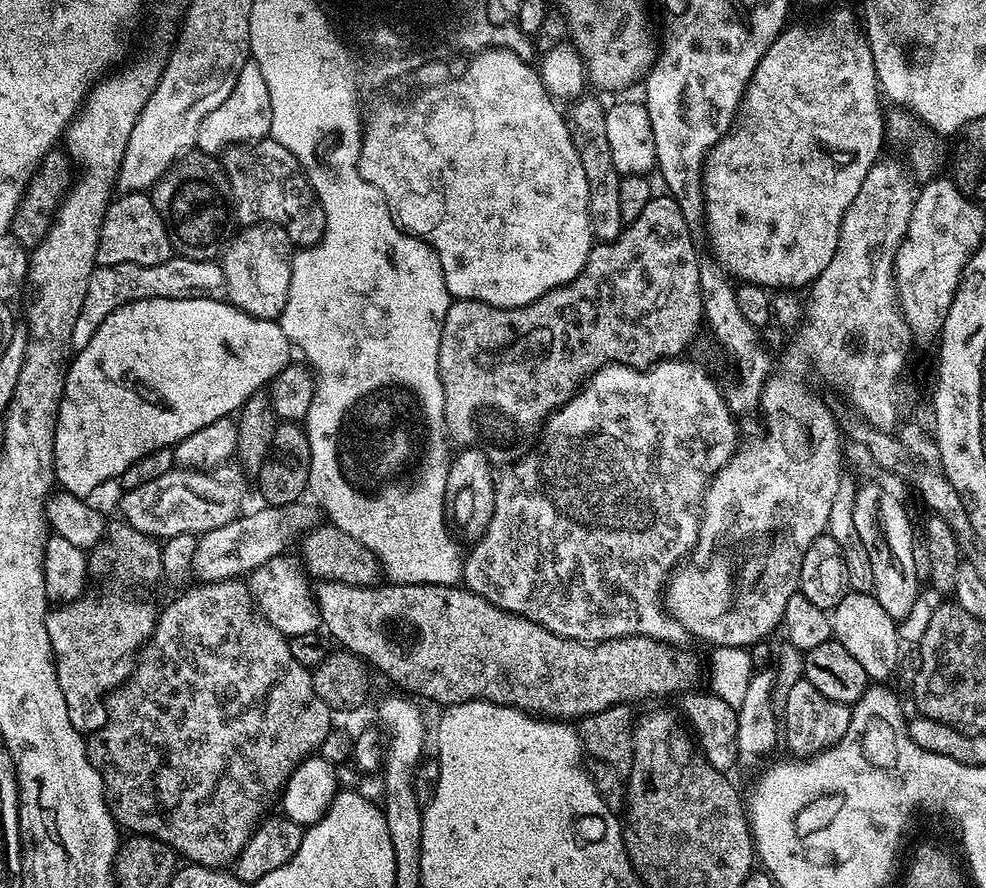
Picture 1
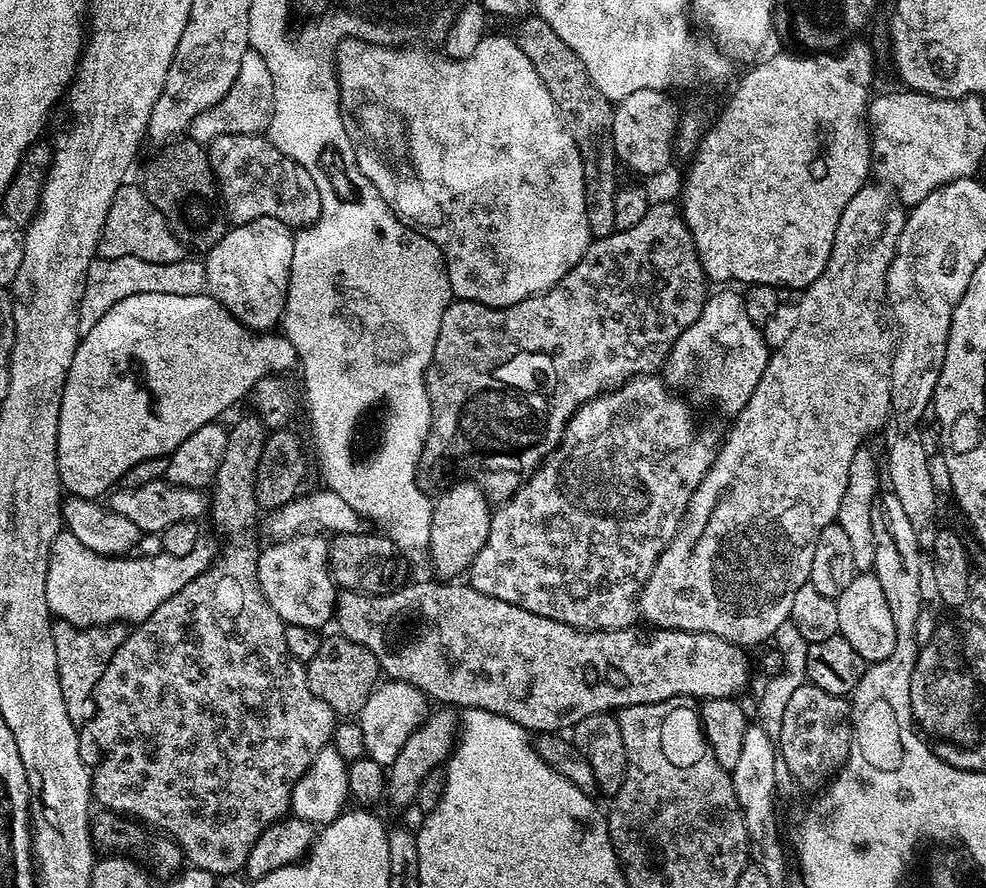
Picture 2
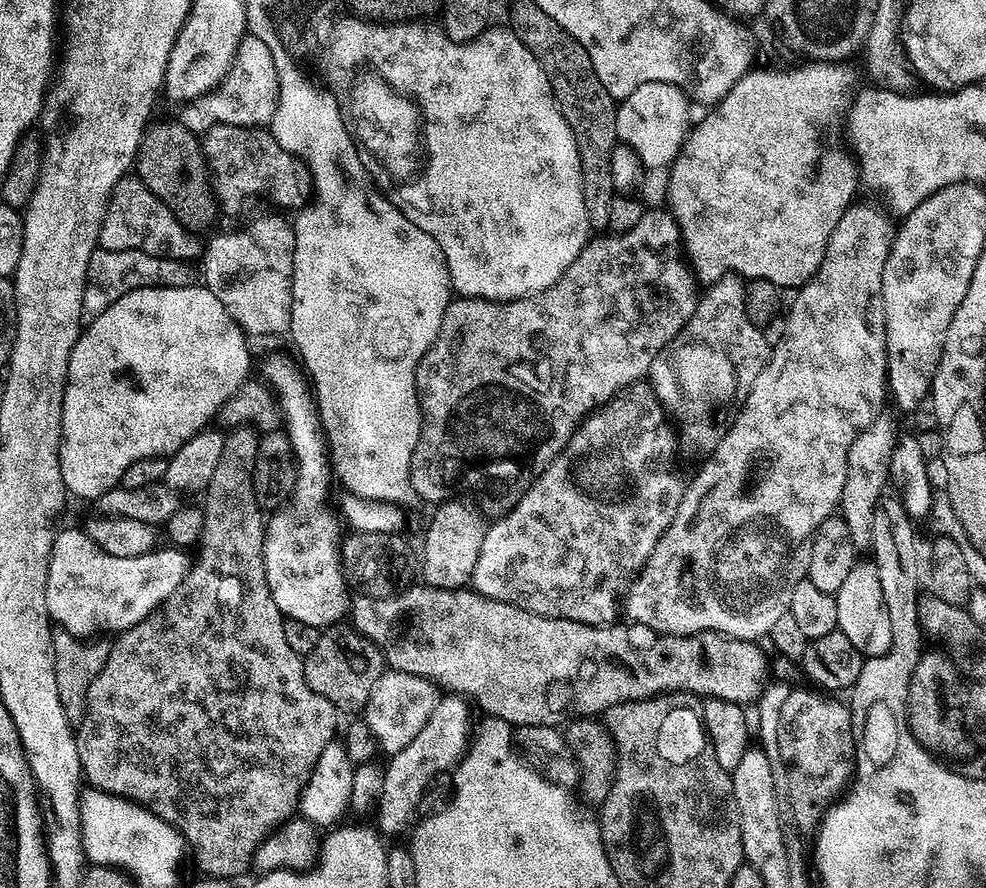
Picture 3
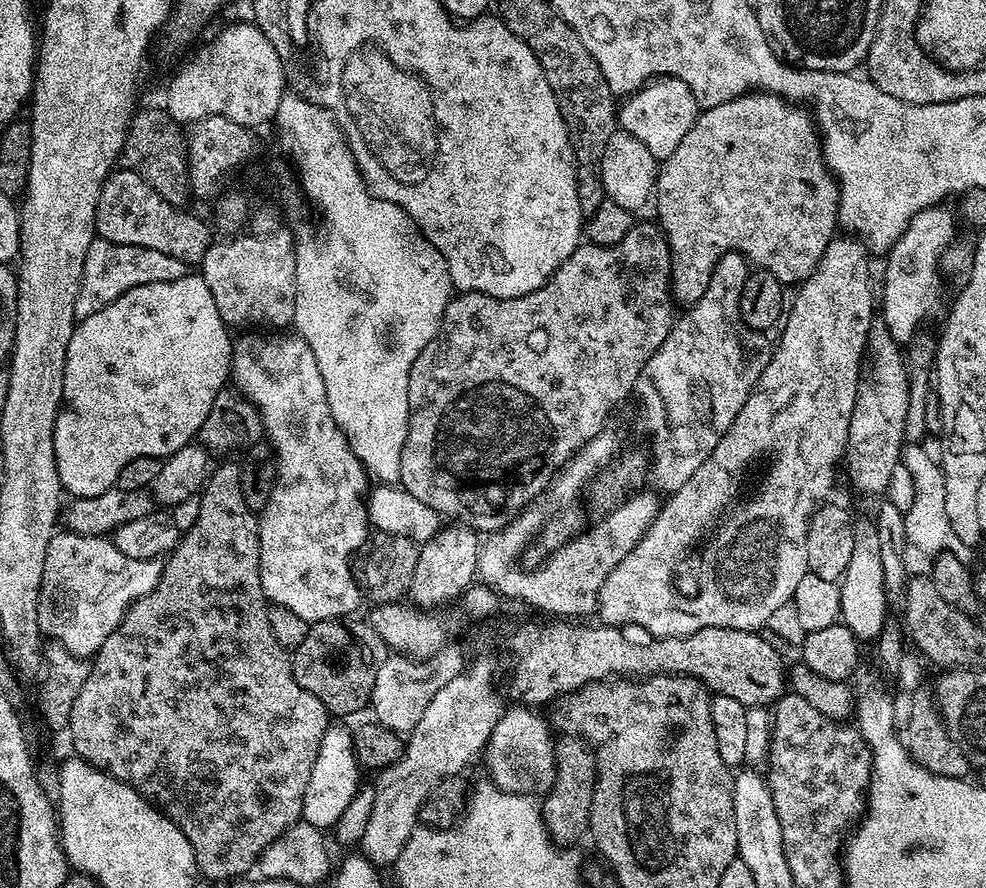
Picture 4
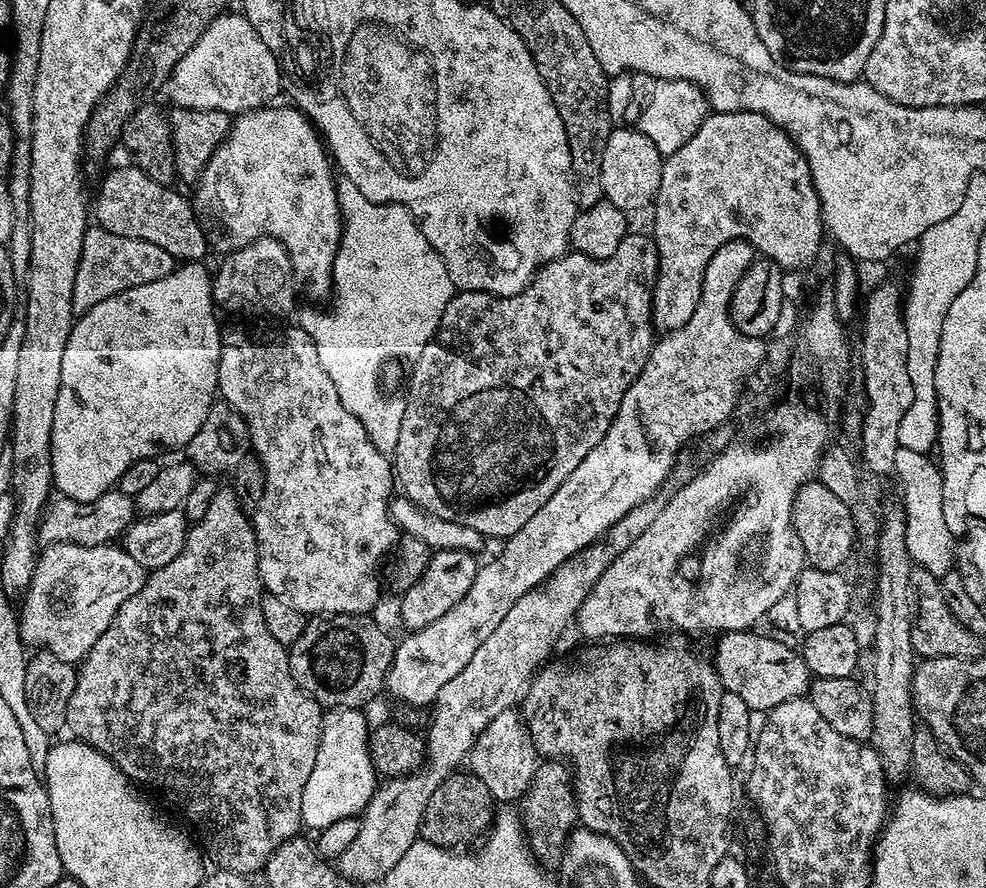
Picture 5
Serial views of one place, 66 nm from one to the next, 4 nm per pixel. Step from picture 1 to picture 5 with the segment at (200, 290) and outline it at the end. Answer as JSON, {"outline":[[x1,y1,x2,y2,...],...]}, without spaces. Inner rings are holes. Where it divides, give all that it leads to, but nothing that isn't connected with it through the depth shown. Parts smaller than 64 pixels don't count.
{"outline":[[99,226,89,227,82,242,78,274,74,278,73,317,79,318,86,310,98,306,98,302,106,302,106,298,122,290,142,286,146,282,158,282,158,278,171,274,173,267,172,256,166,254,162,246,154,246,154,242,122,238]]}

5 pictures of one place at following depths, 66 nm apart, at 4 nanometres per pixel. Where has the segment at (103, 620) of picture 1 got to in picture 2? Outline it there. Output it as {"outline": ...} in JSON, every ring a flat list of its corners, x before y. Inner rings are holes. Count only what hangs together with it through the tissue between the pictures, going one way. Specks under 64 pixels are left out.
{"outline":[[65,620,53,623,54,654,58,654,58,682,62,686,62,702,66,702,66,714,70,714,72,724,82,725,95,714,96,703,92,695,98,686,98,678,102,678,106,666,128,634,129,629,124,624,75,628]]}

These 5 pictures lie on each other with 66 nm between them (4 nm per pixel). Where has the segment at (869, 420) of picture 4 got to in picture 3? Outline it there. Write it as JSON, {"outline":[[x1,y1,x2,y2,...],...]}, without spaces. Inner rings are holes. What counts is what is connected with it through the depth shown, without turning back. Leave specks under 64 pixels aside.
{"outline":[[876,414,866,427,860,429,850,446,846,482,842,486,838,512,846,522,857,549,864,550,867,544,869,547,873,543,876,526,874,514,885,495,884,487,890,484,891,454,894,452,897,435,898,427,896,428,895,422,888,416]]}

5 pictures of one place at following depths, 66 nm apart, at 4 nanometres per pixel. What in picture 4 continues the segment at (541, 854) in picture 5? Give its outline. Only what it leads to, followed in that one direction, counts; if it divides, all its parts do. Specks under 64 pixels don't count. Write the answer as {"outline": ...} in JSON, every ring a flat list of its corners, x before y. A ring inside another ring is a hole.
{"outline":[[572,734,555,741,556,777,542,800,544,825,548,837,561,846,573,845,580,835,588,832,588,819,592,816,592,795,596,785,596,758,583,740]]}

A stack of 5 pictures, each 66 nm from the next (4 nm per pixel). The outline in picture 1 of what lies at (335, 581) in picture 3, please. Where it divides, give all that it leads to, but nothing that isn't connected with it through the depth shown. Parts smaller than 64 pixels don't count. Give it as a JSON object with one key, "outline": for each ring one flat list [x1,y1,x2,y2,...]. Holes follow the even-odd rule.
{"outline":[[292,554,270,558,250,574,250,591,252,599,260,613,282,633,283,636,310,634,321,627,320,607,316,604,313,589,308,588,310,577,302,567,301,561]]}

